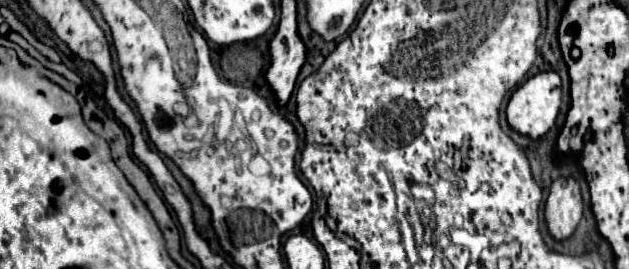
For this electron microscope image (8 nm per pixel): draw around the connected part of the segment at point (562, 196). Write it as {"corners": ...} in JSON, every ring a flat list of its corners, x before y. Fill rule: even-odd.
{"corners":[[557,178,551,184,547,202,545,202,545,222,547,230,555,240,569,238,583,212,583,200,579,184,573,178]]}

